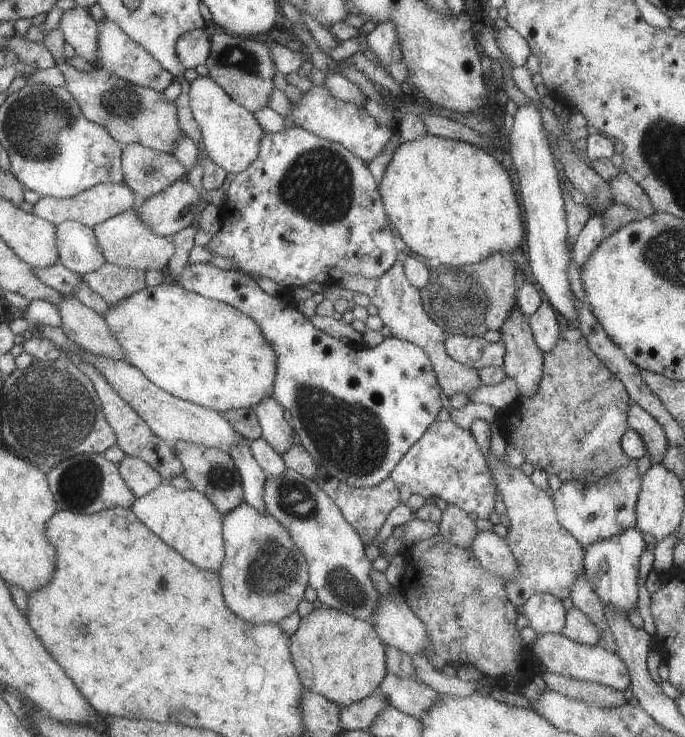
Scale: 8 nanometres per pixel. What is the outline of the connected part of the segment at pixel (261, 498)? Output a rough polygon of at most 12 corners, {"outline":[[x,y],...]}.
{"outline":[[248,439],[229,452],[241,473],[245,500],[268,514],[268,474]]}

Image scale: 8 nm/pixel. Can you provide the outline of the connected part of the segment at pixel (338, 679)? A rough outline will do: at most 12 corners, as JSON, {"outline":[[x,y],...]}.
{"outline":[[331,607],[291,636],[307,691],[345,708],[388,672],[371,622]]}

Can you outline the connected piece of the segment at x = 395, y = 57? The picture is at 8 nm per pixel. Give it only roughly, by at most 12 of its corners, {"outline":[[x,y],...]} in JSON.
{"outline":[[391,22],[372,26],[364,38],[377,64],[402,59]]}

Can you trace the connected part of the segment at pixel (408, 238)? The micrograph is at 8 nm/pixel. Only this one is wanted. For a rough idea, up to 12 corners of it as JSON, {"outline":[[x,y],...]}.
{"outline":[[399,142],[379,193],[403,246],[453,267],[525,229],[486,149]]}

